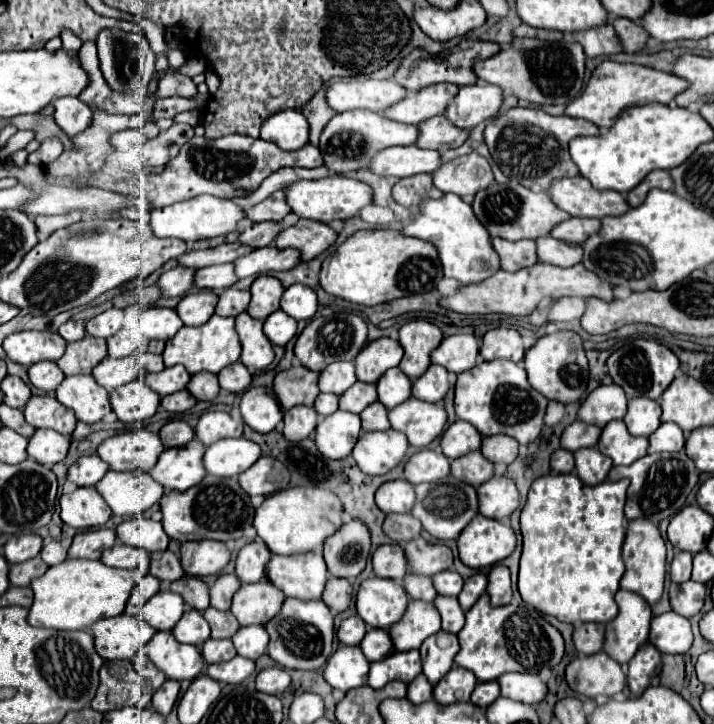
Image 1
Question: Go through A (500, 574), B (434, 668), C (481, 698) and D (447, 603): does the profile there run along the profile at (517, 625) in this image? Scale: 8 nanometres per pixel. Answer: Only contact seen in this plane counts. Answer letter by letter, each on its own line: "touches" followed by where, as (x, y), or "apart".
A: touches (490, 601)
B: touches (459, 649)
C: touches (487, 680)
D: touches (464, 623)

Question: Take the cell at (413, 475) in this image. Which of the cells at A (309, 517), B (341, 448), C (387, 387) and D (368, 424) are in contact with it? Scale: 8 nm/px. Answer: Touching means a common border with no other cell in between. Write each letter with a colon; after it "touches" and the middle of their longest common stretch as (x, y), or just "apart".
A: apart
B: apart
C: apart
D: apart

